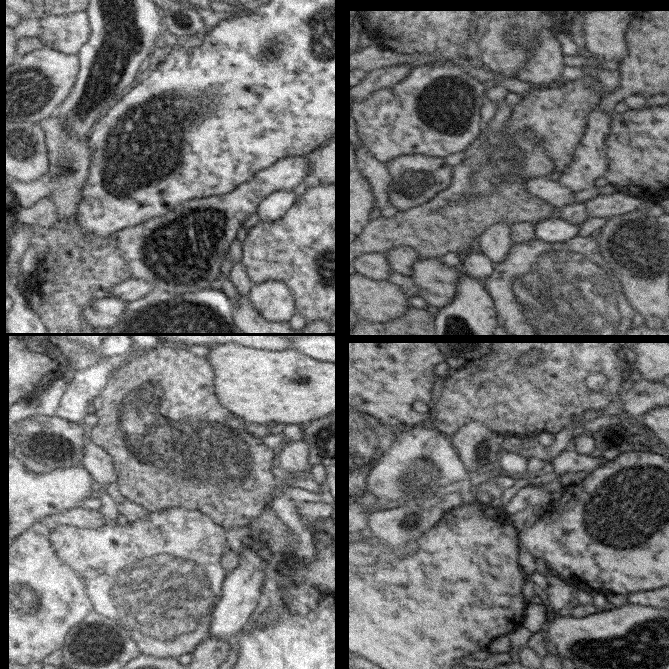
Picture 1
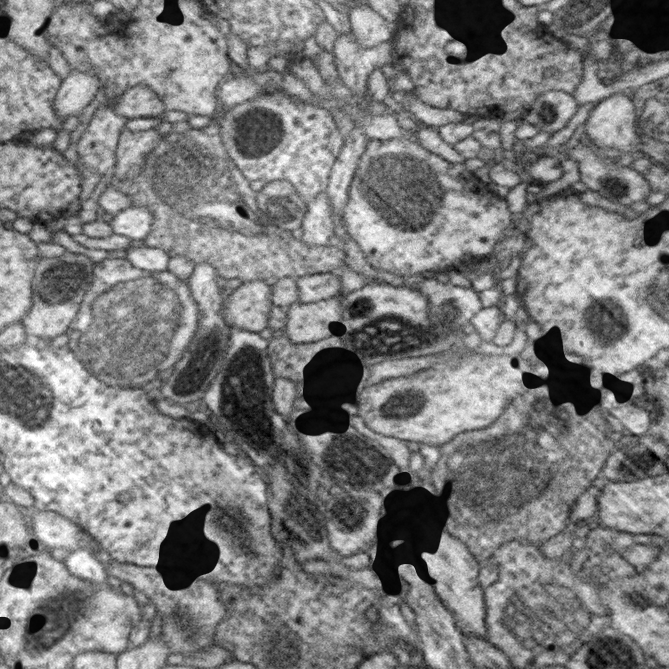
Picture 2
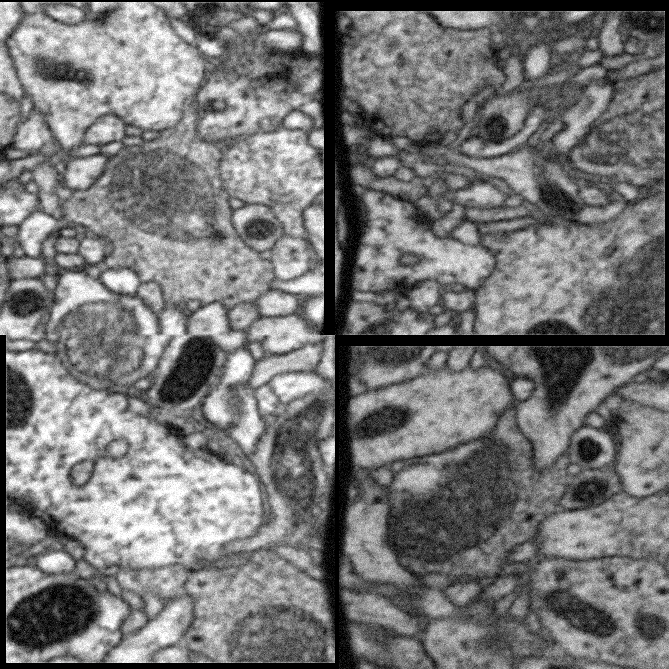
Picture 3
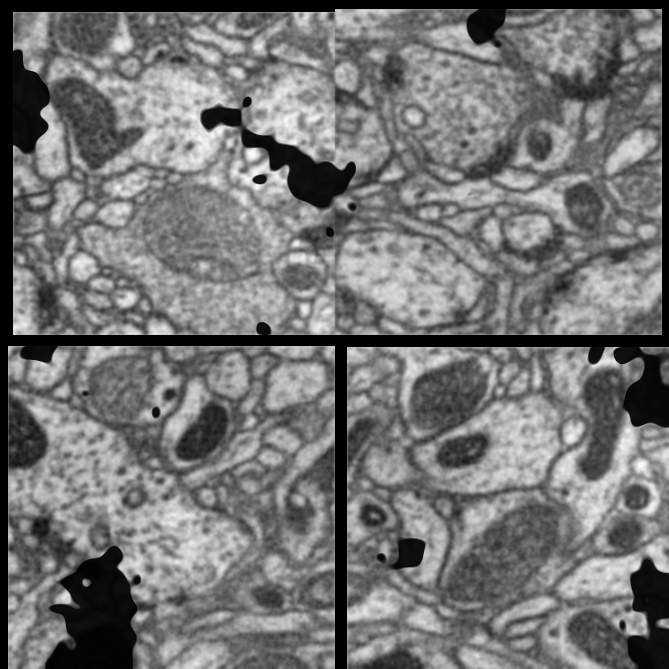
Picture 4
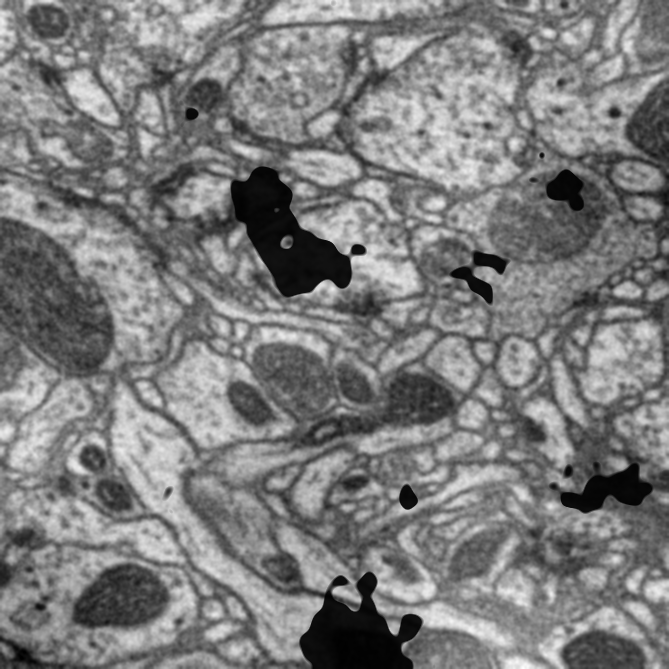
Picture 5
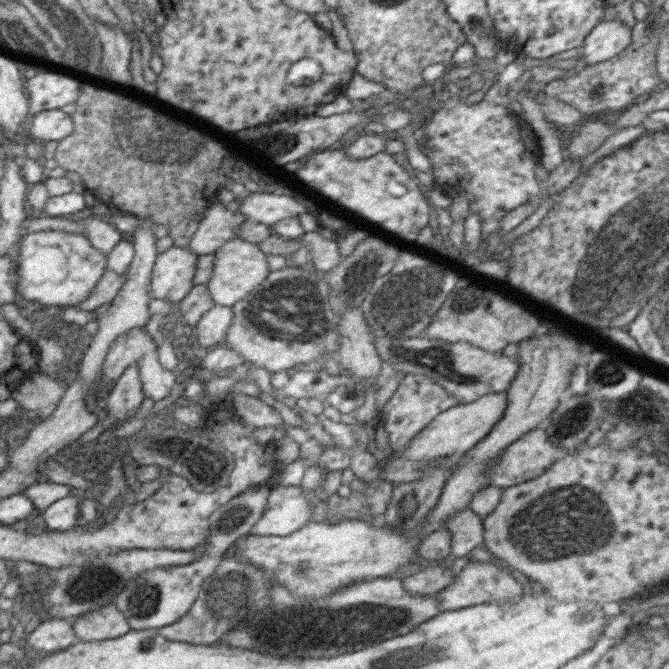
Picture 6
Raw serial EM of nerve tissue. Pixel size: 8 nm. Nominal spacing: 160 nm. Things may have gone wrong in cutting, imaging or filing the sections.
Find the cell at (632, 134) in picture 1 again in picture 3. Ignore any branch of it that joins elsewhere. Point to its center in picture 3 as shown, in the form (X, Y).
(8, 204)

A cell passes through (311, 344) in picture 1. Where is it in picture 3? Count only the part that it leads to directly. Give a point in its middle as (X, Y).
(290, 386)

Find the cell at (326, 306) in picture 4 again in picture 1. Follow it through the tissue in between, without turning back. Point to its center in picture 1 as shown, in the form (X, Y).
(378, 177)

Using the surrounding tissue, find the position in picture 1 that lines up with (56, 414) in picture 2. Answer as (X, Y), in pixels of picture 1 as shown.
(305, 36)

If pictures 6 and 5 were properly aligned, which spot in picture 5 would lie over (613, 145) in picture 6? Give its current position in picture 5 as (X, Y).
(75, 197)

